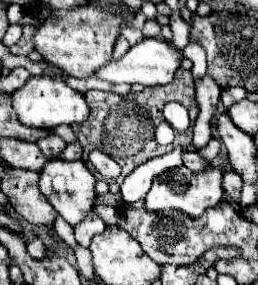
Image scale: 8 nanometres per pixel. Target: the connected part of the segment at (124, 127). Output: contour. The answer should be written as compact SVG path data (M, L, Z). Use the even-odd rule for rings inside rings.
M180 68L170 84L144 88L138 94L130 92L126 96L120 96L120 94L114 94L114 92L88 90L86 92L86 102L90 106L90 116L88 116L86 122L72 126L78 142L84 148L82 160L88 164L88 154L94 148L100 150L100 152L106 152L108 156L112 156L122 166L122 174L118 178L118 184L122 184L124 178L136 166L144 164L146 160L150 160L154 156L160 156L160 154L168 152L168 146L154 146L156 144L156 138L154 138L154 112L162 112L164 104L168 104L172 100L184 104L190 112L190 120L192 122L196 120L198 104L196 104L196 94L194 94L194 80L192 80L188 70ZM130 156L132 156L132 166L130 166Z

